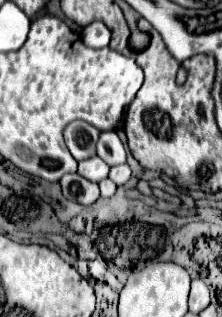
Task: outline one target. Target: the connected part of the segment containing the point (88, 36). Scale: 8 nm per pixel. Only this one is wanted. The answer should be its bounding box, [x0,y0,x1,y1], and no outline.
[82,27,110,49]

